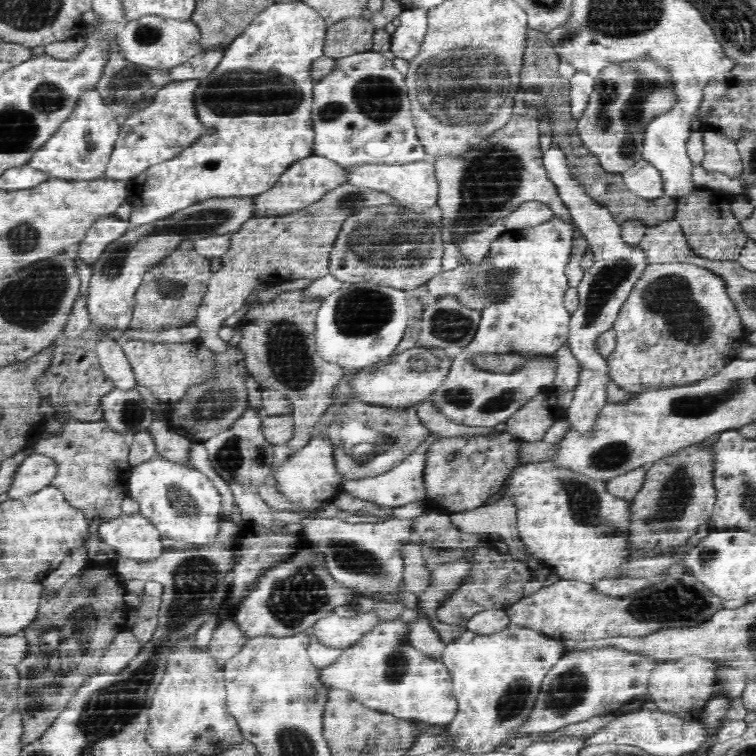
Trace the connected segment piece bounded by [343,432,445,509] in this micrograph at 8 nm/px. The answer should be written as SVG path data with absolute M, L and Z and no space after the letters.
M429 432L428 438L424 439L398 466L393 466L388 472L375 477L345 479L343 494L346 497L355 498L356 501L369 502L378 507L388 506L390 509L412 502L426 501L426 469L428 457L431 456L432 448L445 437L438 432Z

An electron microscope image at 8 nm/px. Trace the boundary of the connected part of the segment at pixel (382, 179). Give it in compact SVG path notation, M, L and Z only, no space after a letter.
M429 161L412 162L408 164L364 165L351 170L350 184L364 186L376 190L390 192L402 202L418 202L420 206L436 206L439 196L439 185L434 174L434 166Z

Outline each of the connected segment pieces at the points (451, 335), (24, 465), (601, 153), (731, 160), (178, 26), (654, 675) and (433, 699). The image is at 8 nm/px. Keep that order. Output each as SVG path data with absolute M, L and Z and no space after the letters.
M444 298L430 301L423 310L424 318L421 320L422 332L420 332L417 344L425 349L440 348L452 359L460 356L464 348L474 340L481 321L481 313L462 306L454 298Z
M28 453L11 472L7 490L10 499L17 499L35 493L51 484L56 474L56 465L41 454Z
M650 51L633 59L622 59L606 64L595 78L595 87L579 114L577 129L584 144L598 154L601 166L609 173L624 174L643 161L643 144L647 128L656 118L669 113L680 102L676 79L670 63L658 64Z
M703 131L706 155L702 168L724 172L733 178L740 178L743 159L738 145L717 131Z
M147 14L145 17L128 22L124 29L119 30L116 37L120 41L120 47L122 47L122 53L124 53L126 59L138 65L148 65L160 69L171 69L172 67L178 66L190 60L198 51L204 49L200 44L200 27L191 18L183 19L161 14Z
M686 655L678 660L662 661L651 669L647 689L650 699L663 711L674 711L686 719L697 720L702 707L713 691L714 662L700 656Z
M404 607L391 619L374 623L356 644L341 651L338 661L320 675L330 688L341 689L352 700L388 711L408 721L447 726L458 714L452 675L440 659L427 656L411 644L413 614Z

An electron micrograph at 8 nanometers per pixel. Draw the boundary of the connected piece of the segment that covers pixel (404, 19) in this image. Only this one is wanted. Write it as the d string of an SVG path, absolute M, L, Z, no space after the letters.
M405 9L399 16L401 23L391 35L391 48L389 54L410 60L417 52L423 41L427 29L425 9Z

